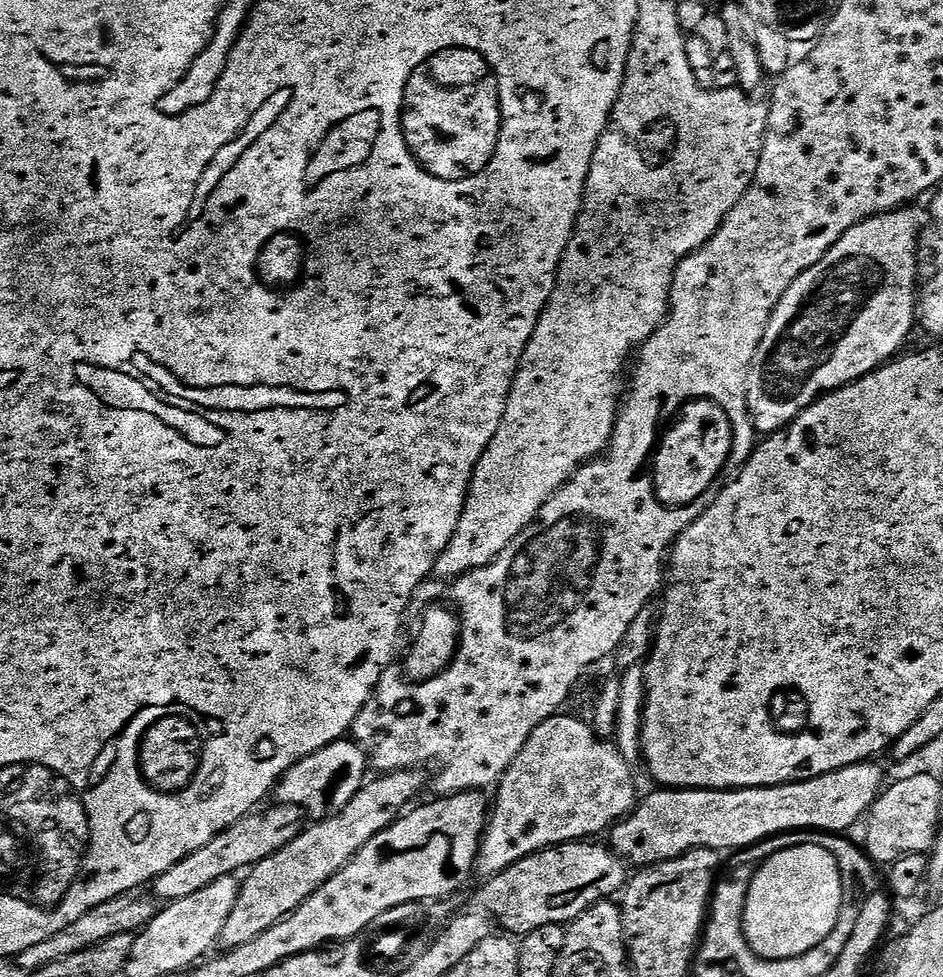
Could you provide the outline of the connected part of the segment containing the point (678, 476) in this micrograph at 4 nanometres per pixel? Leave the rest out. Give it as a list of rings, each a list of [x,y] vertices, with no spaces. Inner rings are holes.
[[[699,398],[689,399],[681,407],[675,420],[676,425],[668,433],[667,431],[663,433],[655,449],[650,479],[656,485],[656,497],[662,504],[667,508],[685,508],[688,504],[703,501],[705,499],[703,496],[711,490],[712,483],[715,480],[719,481],[722,473],[727,469],[728,459],[732,453],[732,423],[726,410],[722,410],[722,406],[718,406],[713,400]]]

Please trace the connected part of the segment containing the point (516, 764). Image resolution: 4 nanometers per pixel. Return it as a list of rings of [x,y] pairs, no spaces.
[[[557,714],[551,716],[546,722],[542,722],[542,726],[538,726],[534,730],[534,734],[530,734],[530,738],[526,738],[526,746],[522,746],[522,750],[514,758],[514,762],[505,770],[503,776],[498,781],[498,787],[495,789],[496,800],[494,796],[494,815],[491,817],[490,823],[486,829],[486,839],[482,844],[482,855],[478,860],[478,872],[481,877],[497,876],[502,870],[506,870],[512,864],[516,864],[522,858],[532,856],[535,852],[541,852],[544,848],[553,848],[556,844],[571,844],[573,842],[584,842],[589,838],[596,838],[599,832],[607,833],[617,822],[624,819],[638,803],[638,795],[636,796],[636,784],[632,781],[632,772],[628,769],[628,764],[624,761],[624,756],[618,749],[612,745],[607,739],[596,735],[592,729],[591,723],[587,719],[579,720],[576,716],[564,716],[565,714]]]

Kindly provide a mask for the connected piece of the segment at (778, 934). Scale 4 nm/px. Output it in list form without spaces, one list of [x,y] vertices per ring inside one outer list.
[[[796,844],[776,852],[764,865],[756,868],[750,894],[744,903],[744,937],[756,953],[767,960],[789,960],[814,950],[818,942],[834,930],[844,905],[844,887],[837,857],[831,856],[820,844]]]

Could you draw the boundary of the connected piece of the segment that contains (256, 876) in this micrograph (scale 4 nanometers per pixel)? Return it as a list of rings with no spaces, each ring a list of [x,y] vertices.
[[[399,768],[397,772],[385,772],[377,775],[377,780],[369,779],[360,793],[338,812],[325,815],[324,820],[309,826],[300,832],[289,844],[277,847],[264,860],[247,869],[240,885],[238,902],[226,918],[219,943],[231,950],[254,942],[258,934],[270,930],[282,918],[296,912],[306,898],[310,898],[322,885],[330,882],[352,861],[382,830],[399,820],[402,813],[413,803],[412,799],[424,788],[424,776],[420,768]]]

